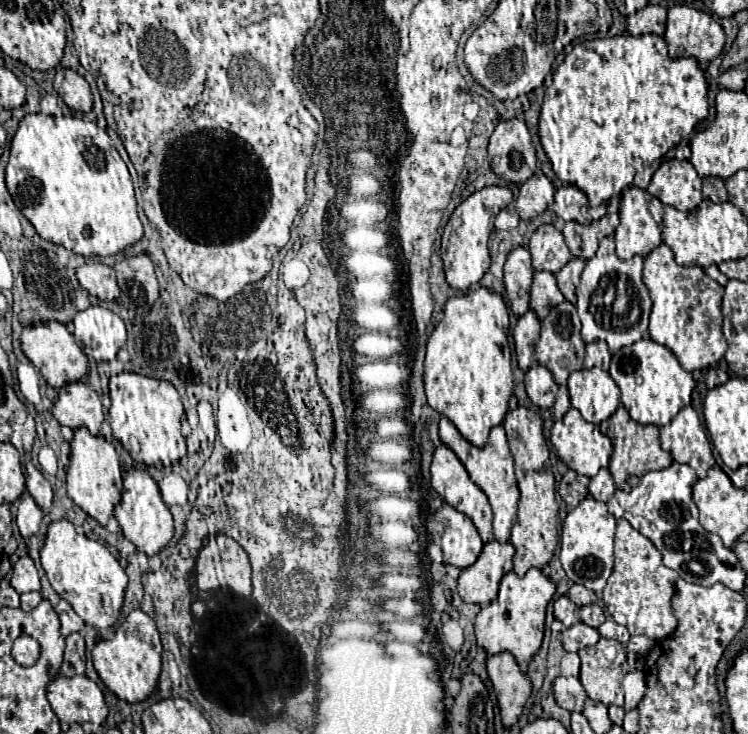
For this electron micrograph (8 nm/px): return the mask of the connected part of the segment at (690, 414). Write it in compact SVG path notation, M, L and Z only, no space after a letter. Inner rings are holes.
M683 407L669 425L663 425L661 427L661 447L665 451L669 451L675 461L691 465L701 479L715 465L715 457L713 457L713 451L711 451L711 443L707 439L707 433L703 431L701 419L699 419L699 415L697 415L697 411L693 407Z

